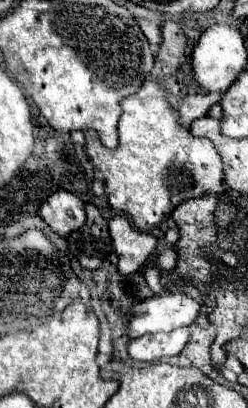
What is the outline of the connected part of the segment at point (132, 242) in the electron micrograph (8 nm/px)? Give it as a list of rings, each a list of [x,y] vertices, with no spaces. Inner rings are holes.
[[[114,216],[110,222],[110,236],[118,254],[120,274],[138,272],[146,260],[156,252],[156,238],[152,234],[136,230],[126,216]]]

